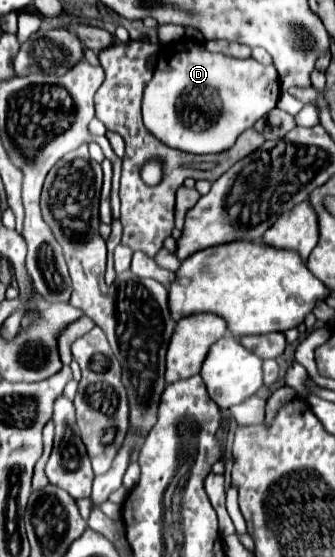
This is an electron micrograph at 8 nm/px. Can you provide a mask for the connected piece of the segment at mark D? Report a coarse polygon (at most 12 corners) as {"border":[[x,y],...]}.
{"border":[[163,45],[143,123],[209,155],[269,113],[277,69]]}

